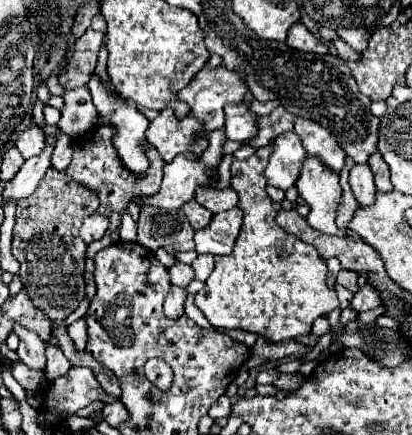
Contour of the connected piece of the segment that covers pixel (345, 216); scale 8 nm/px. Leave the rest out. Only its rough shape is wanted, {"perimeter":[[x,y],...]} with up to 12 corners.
{"perimeter":[[346,157],[340,172],[342,205],[336,224],[346,237],[355,241],[361,237],[347,227],[358,203],[348,183],[354,161]]}

